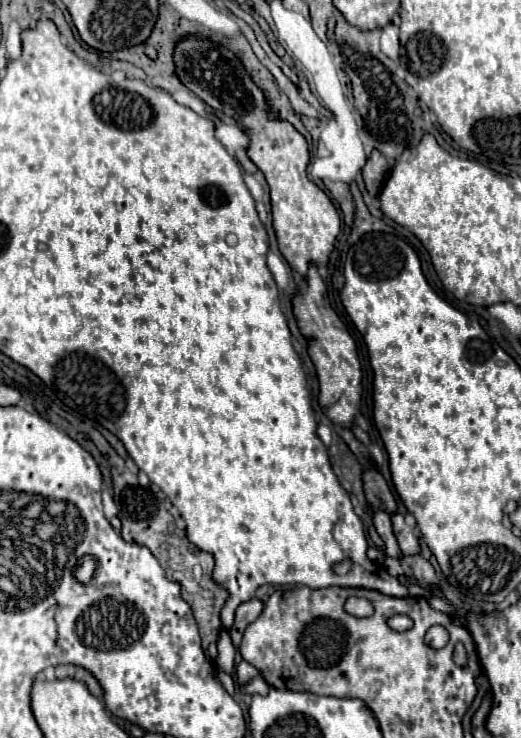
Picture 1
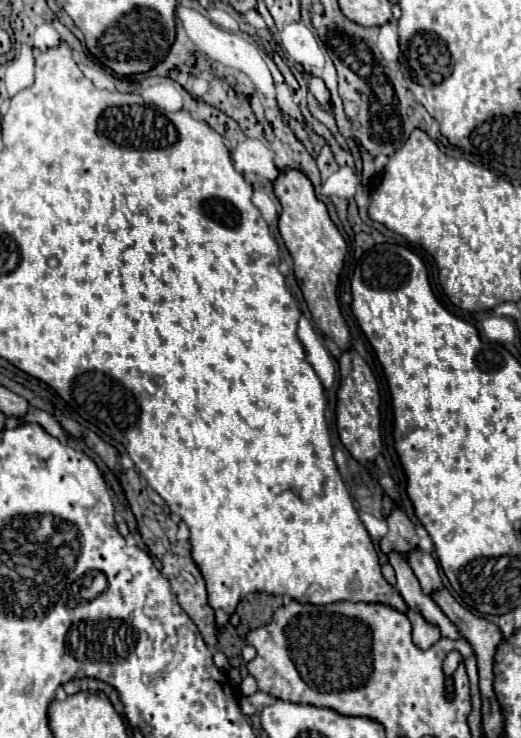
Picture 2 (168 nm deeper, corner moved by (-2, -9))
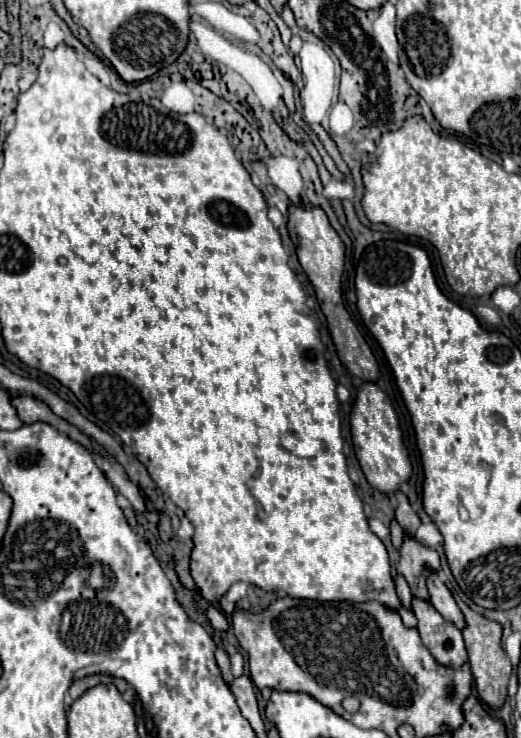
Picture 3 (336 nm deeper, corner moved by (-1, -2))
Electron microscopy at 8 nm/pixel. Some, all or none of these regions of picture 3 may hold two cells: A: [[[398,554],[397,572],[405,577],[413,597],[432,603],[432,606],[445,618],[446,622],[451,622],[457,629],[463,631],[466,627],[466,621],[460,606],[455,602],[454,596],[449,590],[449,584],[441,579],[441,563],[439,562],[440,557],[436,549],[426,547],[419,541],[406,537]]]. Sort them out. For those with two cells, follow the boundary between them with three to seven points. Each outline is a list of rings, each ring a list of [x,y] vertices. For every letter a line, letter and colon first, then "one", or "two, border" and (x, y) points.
A: two, border (439, 572), (433, 572), (427, 578), (426, 588), (430, 602)

